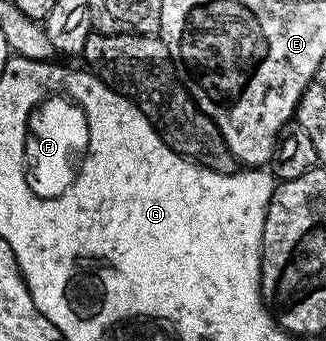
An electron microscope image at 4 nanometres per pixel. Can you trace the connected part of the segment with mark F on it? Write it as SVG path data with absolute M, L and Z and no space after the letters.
M67 89L49 93L28 106L24 114L24 130L26 136L19 143L19 179L30 182L38 196L62 196L62 192L68 190L68 182L74 178L72 170L86 167L90 144L86 130L92 130L92 122L88 122L88 106L84 106L76 94L68 94Z

